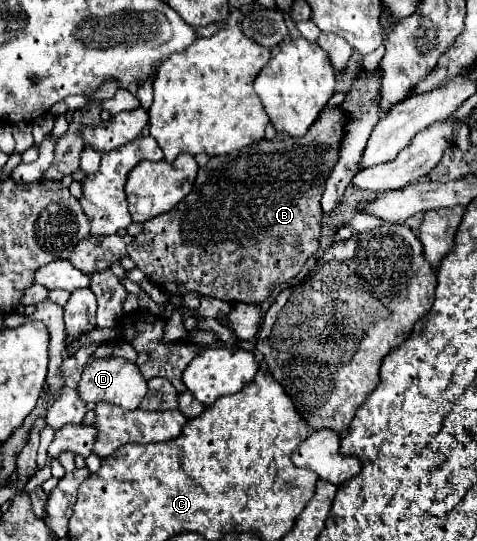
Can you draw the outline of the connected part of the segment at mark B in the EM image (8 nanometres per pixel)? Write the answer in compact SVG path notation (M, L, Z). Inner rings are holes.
M339 106L333 108L323 108L319 118L315 120L315 126L311 126L311 130L307 130L307 134L303 138L287 138L285 134L275 136L273 140L259 140L253 142L251 146L245 146L243 150L231 152L231 154L223 154L223 156L213 156L203 168L199 168L199 174L195 178L193 190L187 194L187 198L183 198L183 202L179 202L179 206L175 206L175 210L167 212L167 214L159 214L159 218L151 218L147 222L143 222L143 232L137 234L129 246L129 258L135 260L137 268L143 270L149 280L153 280L155 284L159 284L163 290L175 294L175 296L183 296L187 292L199 292L201 296L213 296L225 302L249 302L249 304L261 304L265 298L271 296L271 292L295 278L299 274L299 270L303 268L303 264L307 262L309 256L313 256L319 248L319 234L321 234L321 196L325 192L325 180L327 174L331 172L331 168L337 162L337 152L341 146L341 138L343 138L343 126L347 122L347 116L343 114L343 110L339 110Z

